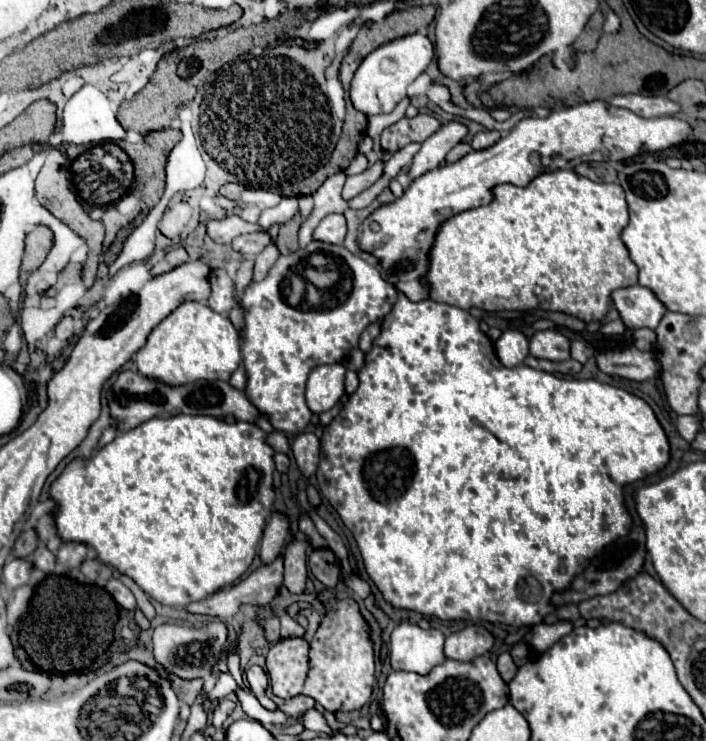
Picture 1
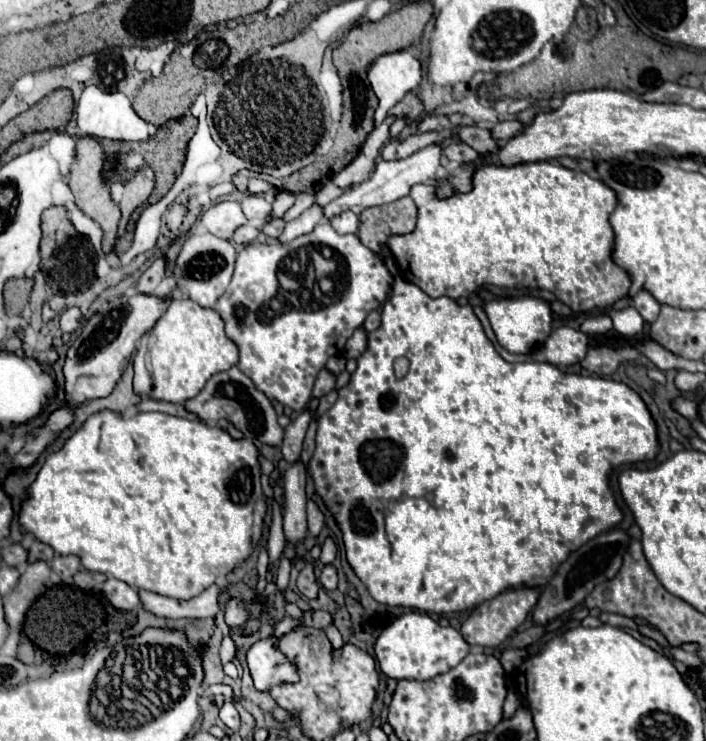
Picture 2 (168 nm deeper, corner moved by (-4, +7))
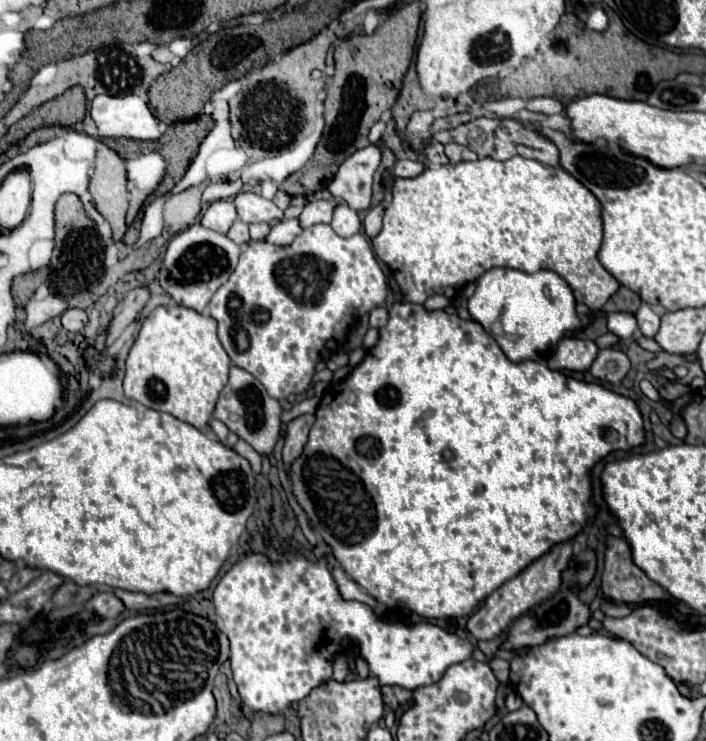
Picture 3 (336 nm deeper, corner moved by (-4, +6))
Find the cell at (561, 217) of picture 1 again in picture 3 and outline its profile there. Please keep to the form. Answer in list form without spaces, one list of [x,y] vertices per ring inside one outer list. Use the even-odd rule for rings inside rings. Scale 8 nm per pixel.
[[[515,155],[507,161],[495,161],[491,157],[483,157],[483,159],[475,159],[475,161],[459,161],[459,163],[439,165],[439,167],[425,167],[423,173],[419,173],[417,177],[407,177],[407,179],[397,177],[397,179],[393,179],[391,195],[393,195],[393,199],[385,209],[383,227],[381,227],[379,235],[371,239],[371,243],[373,243],[377,257],[391,269],[393,279],[397,281],[405,301],[409,301],[409,303],[423,303],[431,295],[445,295],[451,299],[455,295],[455,291],[461,291],[467,283],[479,279],[491,267],[511,267],[511,269],[521,269],[525,273],[535,273],[539,269],[551,269],[571,283],[577,303],[585,303],[593,311],[599,311],[607,303],[607,299],[619,289],[617,279],[597,259],[597,251],[599,251],[601,237],[603,237],[601,205],[589,189],[579,185],[579,181],[575,181],[575,177],[571,177],[561,167],[547,167],[547,165],[541,165],[539,161],[525,159],[521,155]]]

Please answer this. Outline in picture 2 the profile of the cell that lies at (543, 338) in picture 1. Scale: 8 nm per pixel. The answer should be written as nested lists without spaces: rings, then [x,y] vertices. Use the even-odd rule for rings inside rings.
[[[567,326],[557,328],[543,342],[543,348],[533,356],[537,362],[549,362],[555,366],[569,366],[587,354],[589,338],[581,330],[573,330]]]

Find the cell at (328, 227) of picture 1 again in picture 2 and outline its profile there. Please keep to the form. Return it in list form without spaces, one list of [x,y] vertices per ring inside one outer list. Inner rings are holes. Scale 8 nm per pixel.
[[[341,212],[329,220],[335,232],[339,234],[355,234],[357,232],[357,216],[353,212]]]

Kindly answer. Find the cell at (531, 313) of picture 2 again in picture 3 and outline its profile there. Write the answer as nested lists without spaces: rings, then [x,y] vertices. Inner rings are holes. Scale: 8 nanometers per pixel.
[[[493,267],[485,271],[475,285],[475,293],[467,303],[467,311],[503,349],[513,361],[541,359],[553,349],[565,335],[583,327],[581,317],[575,311],[575,295],[565,279],[549,269],[539,269],[533,275],[515,269]]]

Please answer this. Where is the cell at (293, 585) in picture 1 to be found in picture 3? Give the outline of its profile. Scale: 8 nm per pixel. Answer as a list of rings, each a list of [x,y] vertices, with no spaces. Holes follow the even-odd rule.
[[[299,415],[287,423],[287,435],[283,443],[283,461],[287,469],[291,467],[291,461],[297,459],[299,453],[303,451],[303,445],[307,443],[307,435],[313,423],[315,423],[313,415]]]

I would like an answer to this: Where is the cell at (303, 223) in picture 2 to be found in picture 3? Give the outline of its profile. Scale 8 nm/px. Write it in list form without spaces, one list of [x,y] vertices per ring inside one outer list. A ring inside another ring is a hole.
[[[283,219],[275,227],[271,227],[271,231],[265,237],[265,241],[267,243],[273,243],[273,245],[289,245],[301,231],[303,229],[299,227],[299,221],[297,219]]]

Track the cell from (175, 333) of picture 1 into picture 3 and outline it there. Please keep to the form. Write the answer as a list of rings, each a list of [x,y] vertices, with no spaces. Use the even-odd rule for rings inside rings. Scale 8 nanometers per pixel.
[[[181,305],[157,307],[143,321],[139,335],[125,361],[125,397],[149,409],[171,413],[173,417],[209,429],[219,391],[227,383],[231,359],[219,337],[215,319]],[[159,381],[165,387],[159,387]]]

